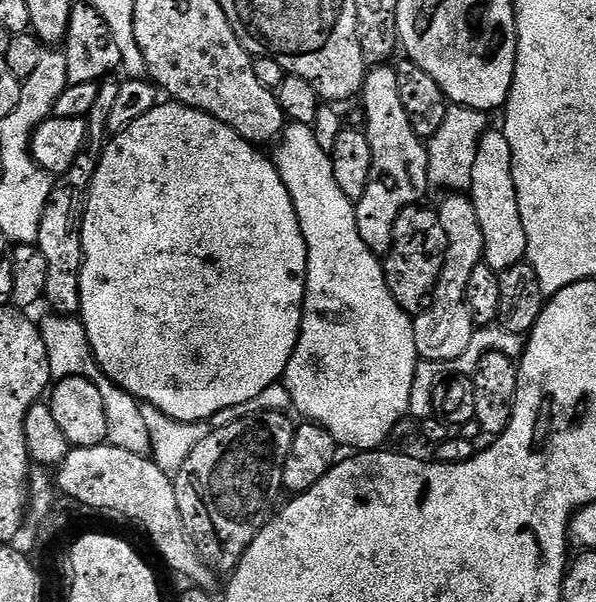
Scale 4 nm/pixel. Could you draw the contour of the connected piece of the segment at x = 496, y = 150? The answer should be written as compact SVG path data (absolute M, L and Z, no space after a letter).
M488 130L479 140L469 195L485 238L483 263L498 273L514 264L524 263L527 254L525 226L521 226L521 210L517 206L517 190L513 186L513 154L502 131Z

